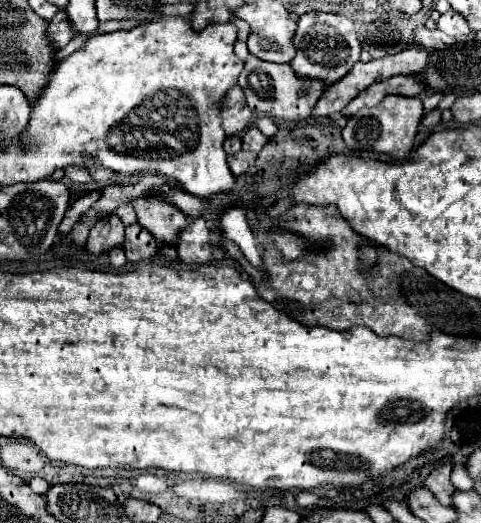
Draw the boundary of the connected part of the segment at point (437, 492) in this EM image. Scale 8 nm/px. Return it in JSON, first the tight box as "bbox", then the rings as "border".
{"bbox":[424,464,456,506],"border":[[[440,464],[438,468],[434,468],[428,478],[424,480],[424,486],[436,496],[438,502],[442,502],[444,506],[452,506],[452,492],[456,490],[450,482],[450,470],[452,470],[452,464]]]}

